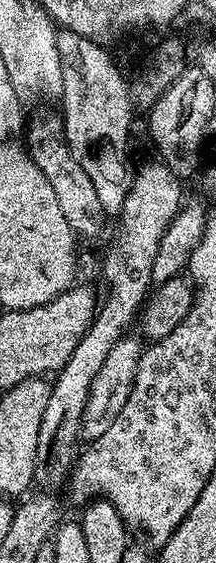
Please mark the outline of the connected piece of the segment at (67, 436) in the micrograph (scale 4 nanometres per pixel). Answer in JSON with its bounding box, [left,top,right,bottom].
[35,162,182,485]

